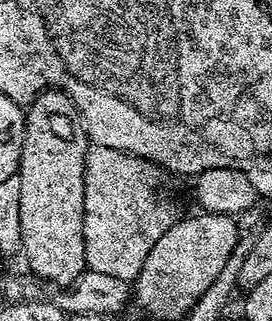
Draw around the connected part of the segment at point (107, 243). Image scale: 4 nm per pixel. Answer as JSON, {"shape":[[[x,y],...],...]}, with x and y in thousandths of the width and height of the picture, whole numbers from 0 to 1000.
{"shape":[[[349,452],[349,514],[309,545],[309,589],[327,589],[335,551],[335,726],[364,726],[353,763],[313,769],[316,819],[371,857],[493,879],[533,826],[537,798],[563,763],[665,676],[658,626],[629,592],[632,542],[596,514],[566,514],[482,477],[408,458]]]}

